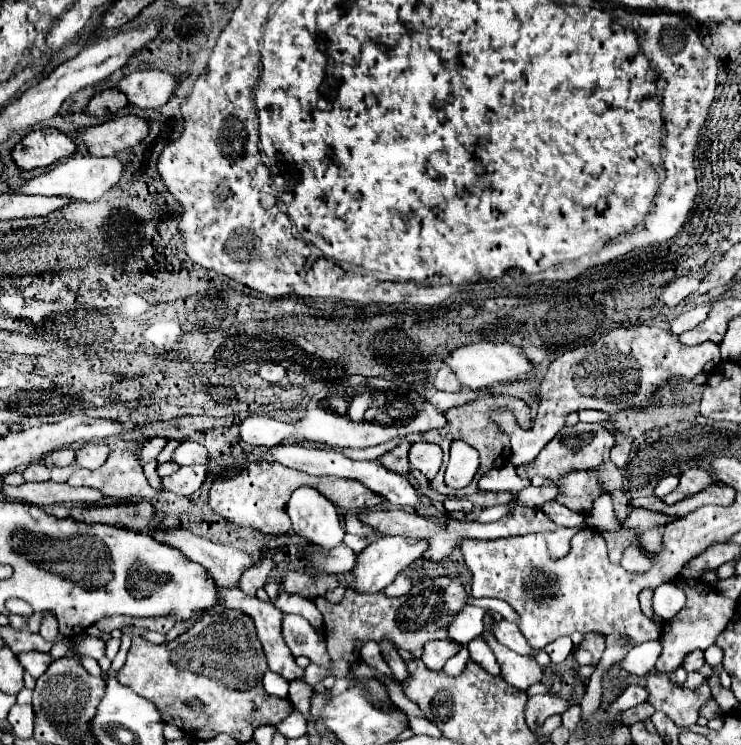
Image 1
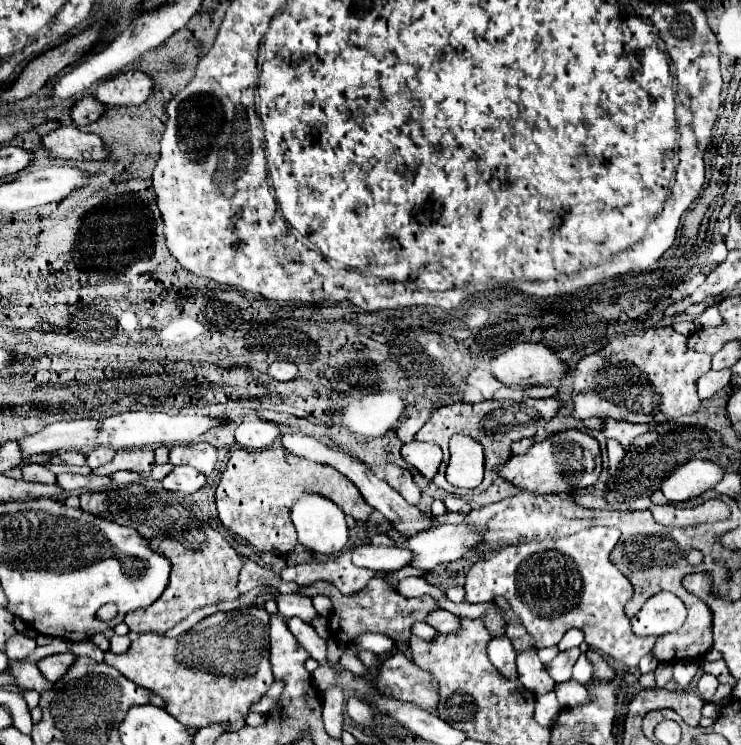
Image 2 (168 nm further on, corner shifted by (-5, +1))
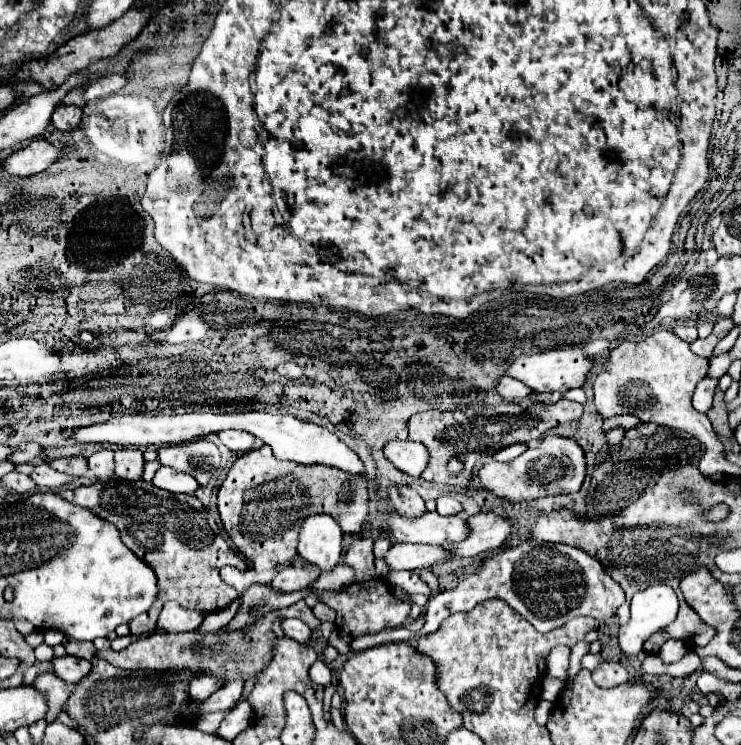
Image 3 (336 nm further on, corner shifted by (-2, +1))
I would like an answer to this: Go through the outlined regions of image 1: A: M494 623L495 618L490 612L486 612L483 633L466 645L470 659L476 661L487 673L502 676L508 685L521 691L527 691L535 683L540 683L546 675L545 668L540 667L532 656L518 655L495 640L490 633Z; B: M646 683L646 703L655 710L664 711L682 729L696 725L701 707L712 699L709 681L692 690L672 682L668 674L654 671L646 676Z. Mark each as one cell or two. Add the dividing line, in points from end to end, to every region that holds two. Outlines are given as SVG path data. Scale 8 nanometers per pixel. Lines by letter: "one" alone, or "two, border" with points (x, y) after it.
A: two, border (479, 636), (494, 655), (494, 661), (498, 665), (501, 675)
B: one

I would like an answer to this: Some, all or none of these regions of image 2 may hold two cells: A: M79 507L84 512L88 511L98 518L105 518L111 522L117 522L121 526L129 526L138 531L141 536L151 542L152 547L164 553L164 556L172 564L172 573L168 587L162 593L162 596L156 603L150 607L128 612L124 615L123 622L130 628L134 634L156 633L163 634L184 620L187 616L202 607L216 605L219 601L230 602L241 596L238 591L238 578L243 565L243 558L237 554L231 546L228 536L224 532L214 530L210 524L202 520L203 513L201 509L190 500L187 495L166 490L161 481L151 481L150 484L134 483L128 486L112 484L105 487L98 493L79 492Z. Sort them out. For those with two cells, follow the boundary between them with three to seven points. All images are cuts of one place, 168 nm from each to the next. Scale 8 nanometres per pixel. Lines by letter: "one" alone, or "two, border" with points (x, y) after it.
A: one

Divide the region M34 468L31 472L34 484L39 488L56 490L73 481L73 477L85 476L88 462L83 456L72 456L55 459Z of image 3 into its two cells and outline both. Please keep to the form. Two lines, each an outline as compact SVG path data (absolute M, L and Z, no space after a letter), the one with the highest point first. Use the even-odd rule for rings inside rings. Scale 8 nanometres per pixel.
M72 456L65 457L61 459L55 459L48 462L51 468L61 472L65 475L72 477L82 477L85 476L88 471L88 462L83 456Z
M49 463L34 466L34 468L35 470L31 472L31 478L34 484L39 488L56 490L63 488L65 484L73 481L72 476L57 472L57 470L54 470L54 468L49 466Z

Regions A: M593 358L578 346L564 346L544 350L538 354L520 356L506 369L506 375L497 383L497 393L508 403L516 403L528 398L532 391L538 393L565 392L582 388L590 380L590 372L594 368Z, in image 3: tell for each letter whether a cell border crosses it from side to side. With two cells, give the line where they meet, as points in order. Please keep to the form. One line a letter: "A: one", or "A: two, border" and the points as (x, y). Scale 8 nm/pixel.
A: two, border (506, 375), (508, 374), (519, 379), (532, 390)

